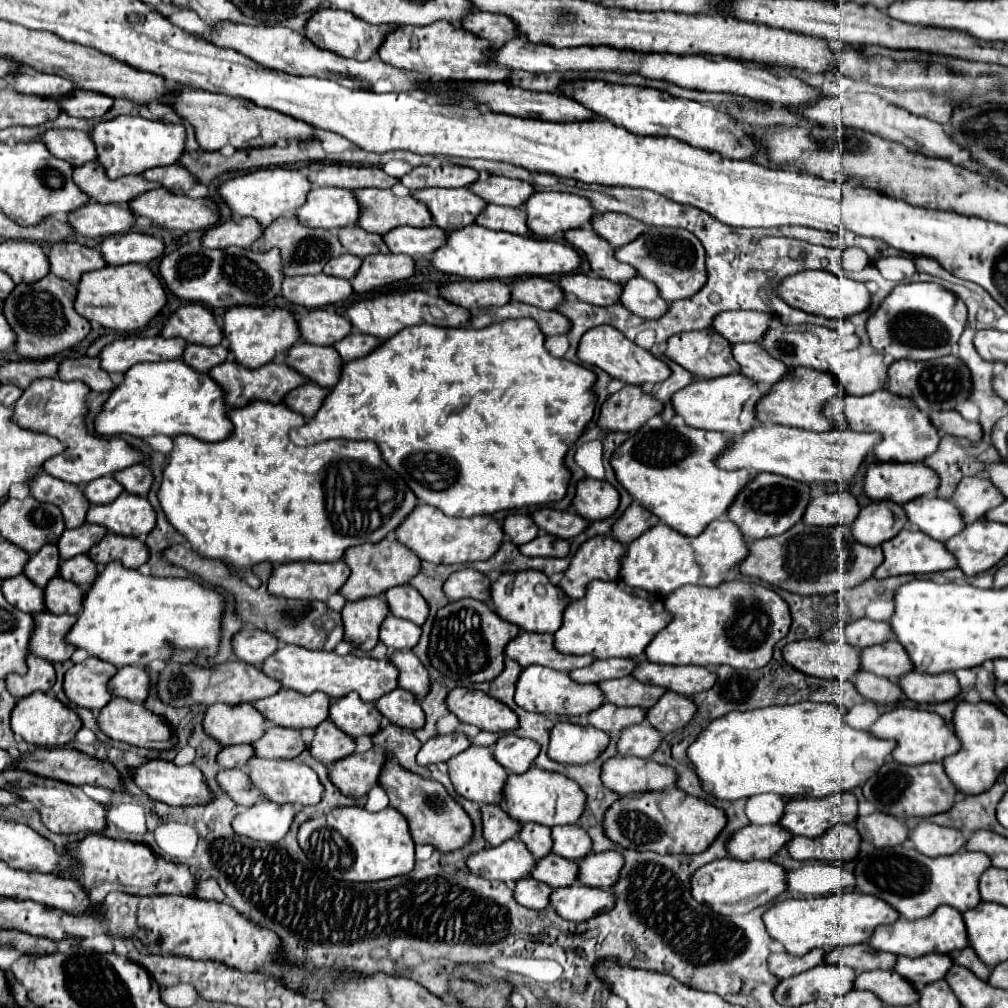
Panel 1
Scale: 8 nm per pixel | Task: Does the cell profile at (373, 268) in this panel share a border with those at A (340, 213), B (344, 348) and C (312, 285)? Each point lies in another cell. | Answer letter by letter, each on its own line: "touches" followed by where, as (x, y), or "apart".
A: apart
B: apart
C: touches (351, 287)

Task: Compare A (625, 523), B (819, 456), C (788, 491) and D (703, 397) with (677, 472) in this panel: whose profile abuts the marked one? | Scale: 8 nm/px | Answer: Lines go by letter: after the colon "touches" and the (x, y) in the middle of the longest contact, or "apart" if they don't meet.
A: touches (647, 509)
B: touches (727, 469)
C: touches (738, 494)
D: touches (709, 430)

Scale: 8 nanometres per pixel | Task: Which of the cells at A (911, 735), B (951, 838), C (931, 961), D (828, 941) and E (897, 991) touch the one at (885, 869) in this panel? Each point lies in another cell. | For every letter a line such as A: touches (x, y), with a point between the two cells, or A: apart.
A: apart
B: touches (929, 855)
C: apart
D: touches (880, 899)
E: apart

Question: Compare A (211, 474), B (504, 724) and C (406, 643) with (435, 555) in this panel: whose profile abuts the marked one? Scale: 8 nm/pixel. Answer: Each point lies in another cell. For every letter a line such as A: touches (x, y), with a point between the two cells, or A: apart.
A: touches (406, 517)
B: apart
C: apart

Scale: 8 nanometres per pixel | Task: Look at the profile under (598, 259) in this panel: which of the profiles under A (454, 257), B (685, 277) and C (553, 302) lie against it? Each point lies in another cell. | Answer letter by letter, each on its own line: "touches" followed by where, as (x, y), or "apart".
A: touches (572, 246)
B: touches (625, 262)
C: apart

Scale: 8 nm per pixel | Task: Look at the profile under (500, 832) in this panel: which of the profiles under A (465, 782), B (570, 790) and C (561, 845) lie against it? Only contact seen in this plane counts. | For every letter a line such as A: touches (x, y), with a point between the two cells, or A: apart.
A: touches (491, 803)
B: touches (510, 815)
C: apart

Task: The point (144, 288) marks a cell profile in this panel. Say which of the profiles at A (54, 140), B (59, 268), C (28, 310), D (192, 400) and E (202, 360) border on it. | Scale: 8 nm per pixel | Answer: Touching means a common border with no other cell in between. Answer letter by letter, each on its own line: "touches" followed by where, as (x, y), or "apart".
A: apart
B: touches (90, 271)
C: touches (76, 310)
D: apart
E: apart

